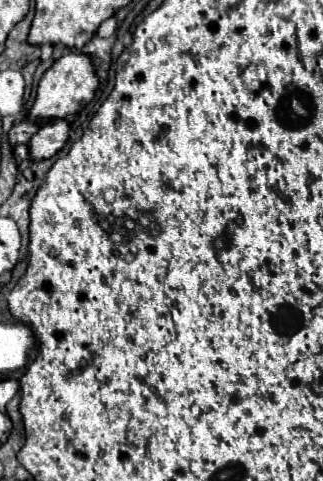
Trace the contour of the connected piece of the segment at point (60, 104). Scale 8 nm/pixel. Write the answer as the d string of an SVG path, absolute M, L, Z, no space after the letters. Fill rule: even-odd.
M67 54L61 56L41 78L37 88L37 98L33 110L29 110L29 120L47 120L47 118L65 118L79 112L87 102L93 100L95 90L99 88L99 74L89 54Z

